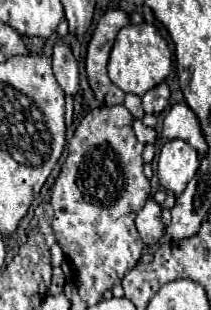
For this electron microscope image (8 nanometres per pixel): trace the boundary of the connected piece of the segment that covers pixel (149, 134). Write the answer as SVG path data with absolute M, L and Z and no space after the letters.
M133 121L133 131L141 143L153 143L155 141L155 129L147 129L141 121Z

